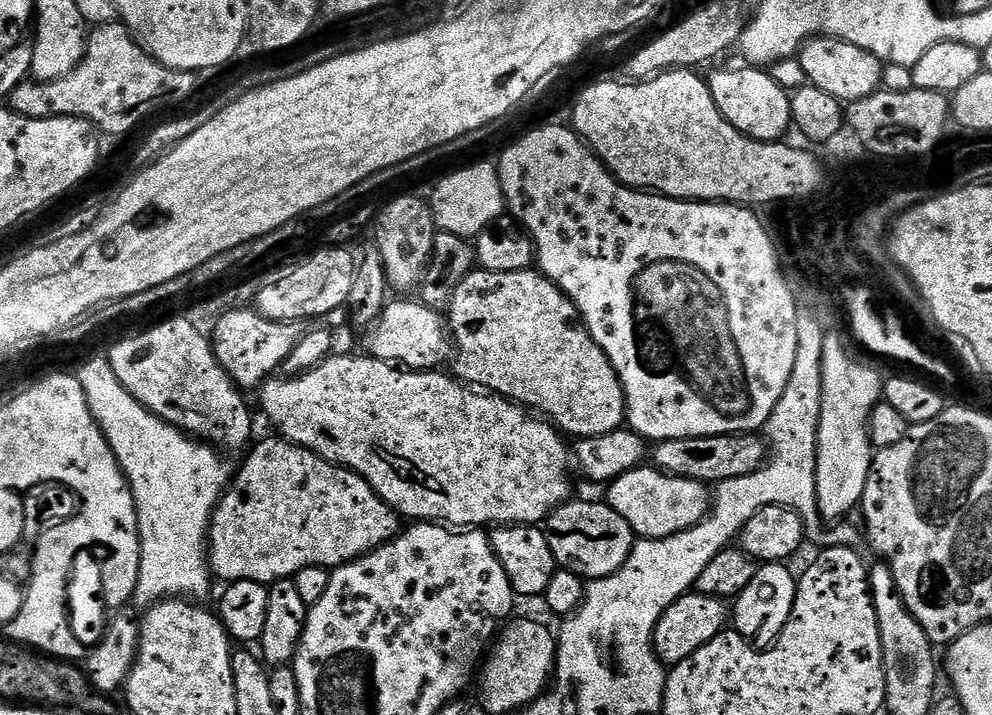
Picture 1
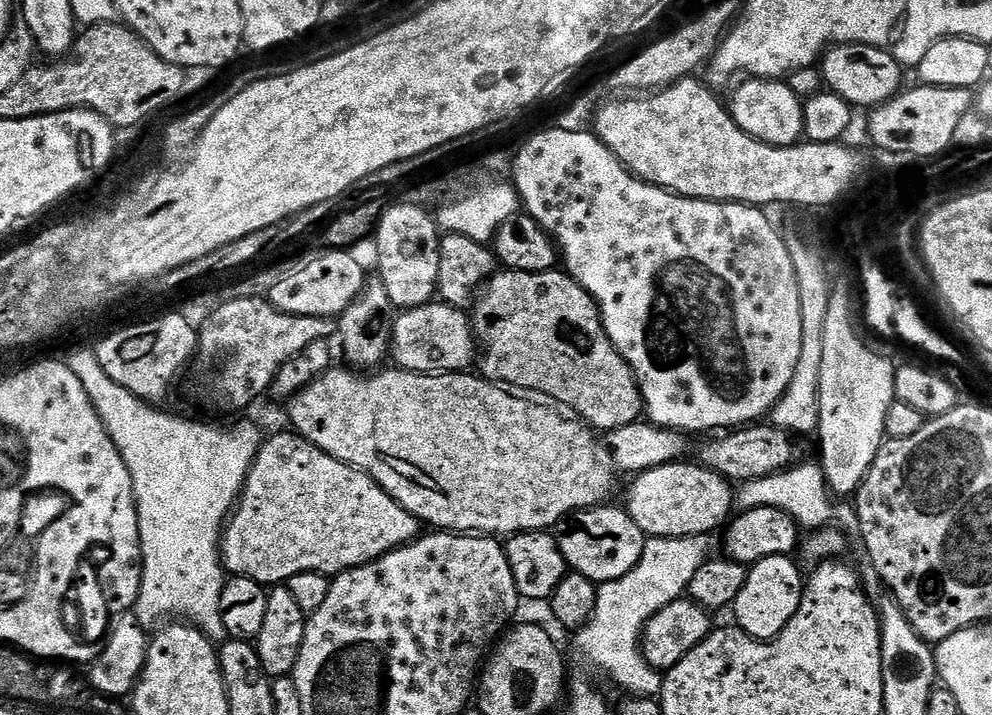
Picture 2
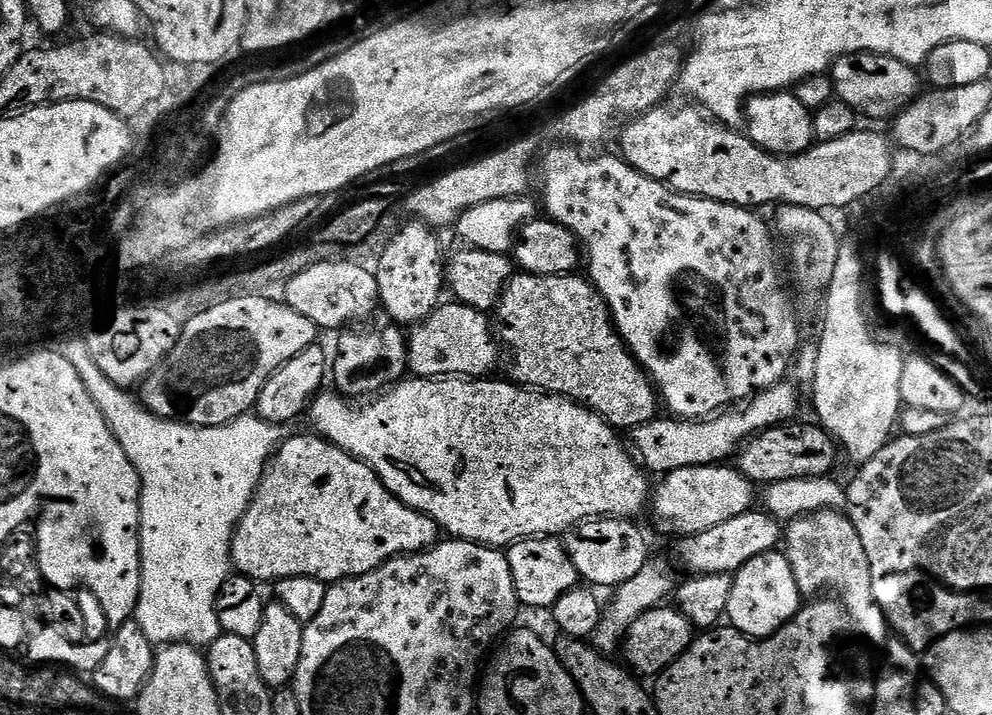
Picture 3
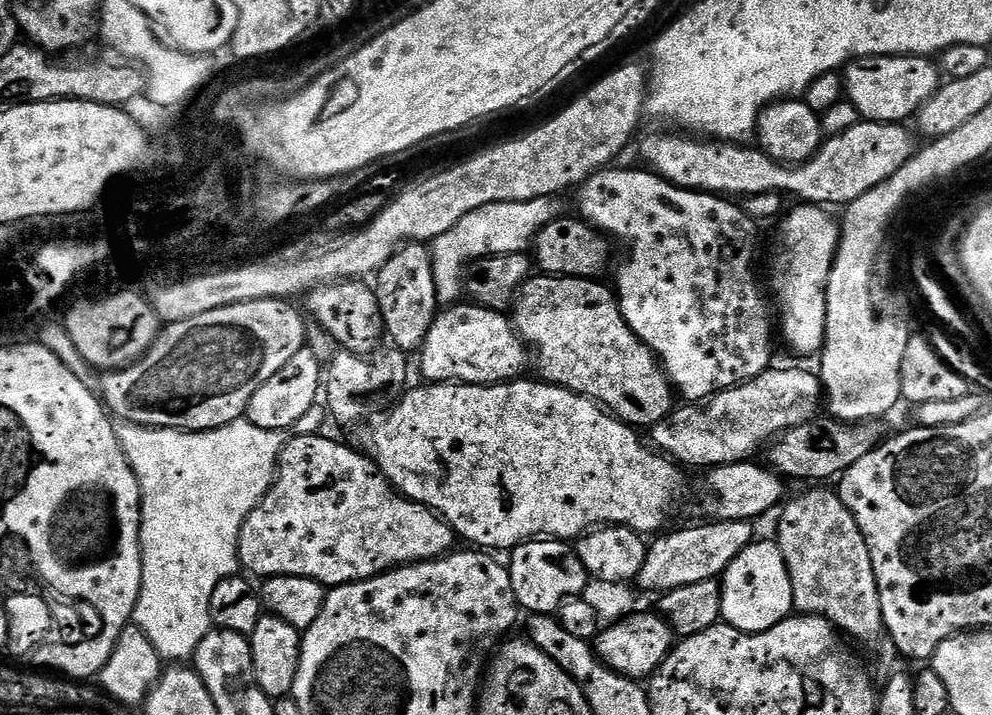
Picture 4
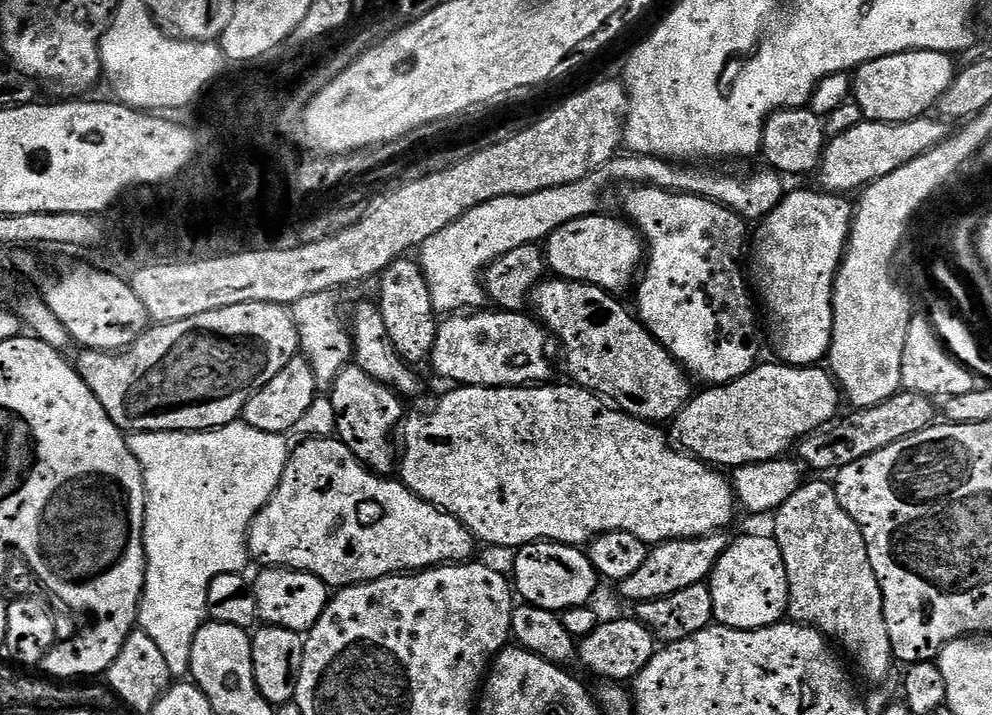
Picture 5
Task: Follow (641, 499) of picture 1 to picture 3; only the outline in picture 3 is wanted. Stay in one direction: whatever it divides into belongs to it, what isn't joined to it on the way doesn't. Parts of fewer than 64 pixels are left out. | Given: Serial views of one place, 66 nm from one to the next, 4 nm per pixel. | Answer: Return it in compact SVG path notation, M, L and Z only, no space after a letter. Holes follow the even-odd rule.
M727 463L707 464L706 466L686 466L682 470L674 470L663 477L660 485L655 485L650 496L650 513L656 528L671 538L697 536L706 530L714 530L714 526L722 526L722 522L730 522L730 518L738 518L738 514L753 511L755 500L758 500L758 488L751 480L747 480L736 469Z

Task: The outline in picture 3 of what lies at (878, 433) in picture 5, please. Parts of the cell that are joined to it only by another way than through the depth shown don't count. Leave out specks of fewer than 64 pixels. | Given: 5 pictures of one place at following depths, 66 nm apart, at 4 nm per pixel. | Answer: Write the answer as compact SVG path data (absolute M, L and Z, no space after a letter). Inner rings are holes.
M789 422L776 428L766 428L757 436L751 437L734 457L736 469L757 486L829 475L836 464L836 452L838 456L836 440L819 423L796 423Z

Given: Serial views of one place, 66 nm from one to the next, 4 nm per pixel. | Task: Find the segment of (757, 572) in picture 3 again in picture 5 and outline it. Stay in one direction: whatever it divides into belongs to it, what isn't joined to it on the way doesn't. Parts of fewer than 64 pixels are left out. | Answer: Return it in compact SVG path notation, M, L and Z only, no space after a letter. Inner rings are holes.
M771 535L733 539L720 555L707 585L714 598L715 623L753 632L755 628L768 628L785 619L788 611L786 566L782 562L782 550L778 550L778 542Z

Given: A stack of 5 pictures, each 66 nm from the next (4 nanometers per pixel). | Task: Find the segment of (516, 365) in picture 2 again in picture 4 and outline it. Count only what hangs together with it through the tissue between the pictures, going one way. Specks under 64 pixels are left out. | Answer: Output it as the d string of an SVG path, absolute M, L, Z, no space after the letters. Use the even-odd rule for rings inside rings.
M533 275L521 286L514 301L514 313L516 312L516 316L514 315L514 327L520 333L525 344L534 353L534 368L540 371L539 379L543 383L556 384L560 388L577 392L579 396L589 396L597 404L607 409L617 420L622 420L625 424L631 424L640 430L651 429L652 425L662 422L666 417L671 416L674 411L674 403L672 404L672 396L674 397L672 381L668 379L668 374L664 371L660 361L656 359L656 355L636 337L634 330L630 330L630 326L620 309L620 301L616 299L615 291L609 285L607 288L606 285L599 284L600 282L599 279L585 278L583 276Z

